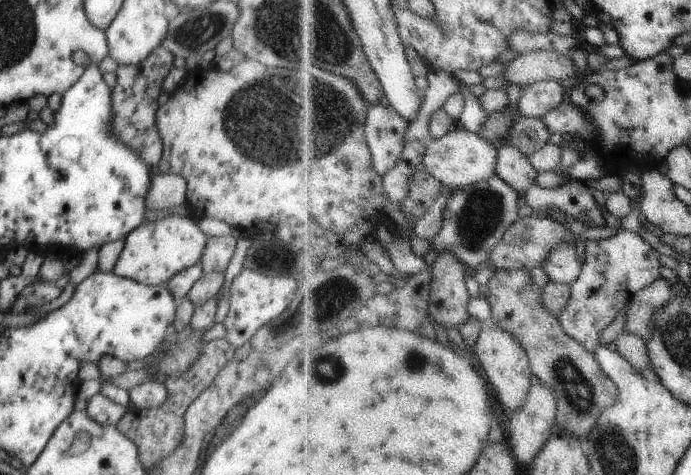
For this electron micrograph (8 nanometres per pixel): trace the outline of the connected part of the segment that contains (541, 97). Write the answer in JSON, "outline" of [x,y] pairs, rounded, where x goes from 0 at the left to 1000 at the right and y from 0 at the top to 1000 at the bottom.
{"outline":[[[787,171],[755,194],[748,223],[757,248],[787,248],[819,206],[819,185],[808,171]]]}

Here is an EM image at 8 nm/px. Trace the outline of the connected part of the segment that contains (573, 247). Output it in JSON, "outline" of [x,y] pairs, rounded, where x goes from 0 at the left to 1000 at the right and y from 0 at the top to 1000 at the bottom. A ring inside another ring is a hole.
{"outline":[[[813,509],[787,556],[799,592],[831,602],[842,581],[845,552],[834,512],[836,509]]]}

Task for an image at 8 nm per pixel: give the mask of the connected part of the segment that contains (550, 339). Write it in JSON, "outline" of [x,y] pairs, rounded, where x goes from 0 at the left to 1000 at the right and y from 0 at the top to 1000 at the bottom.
{"outline":[[[768,568],[721,571],[706,600],[711,611],[706,634],[713,661],[709,678],[741,699],[764,741],[771,783],[783,806],[808,821],[810,846],[802,907],[831,909],[831,918],[848,931],[864,901],[871,872],[894,851],[899,821],[894,821],[891,802],[877,787],[864,747],[835,712],[828,712],[813,686],[812,672],[796,657],[787,636],[787,604],[773,594]]]}

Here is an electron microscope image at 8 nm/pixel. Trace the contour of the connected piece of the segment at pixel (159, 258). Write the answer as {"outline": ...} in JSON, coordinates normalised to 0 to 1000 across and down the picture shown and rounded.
{"outline":[[[246,451],[226,465],[208,463],[200,480],[188,484],[162,573],[214,600],[240,600],[246,585],[263,568],[289,556],[301,499],[289,484],[281,455]]]}

